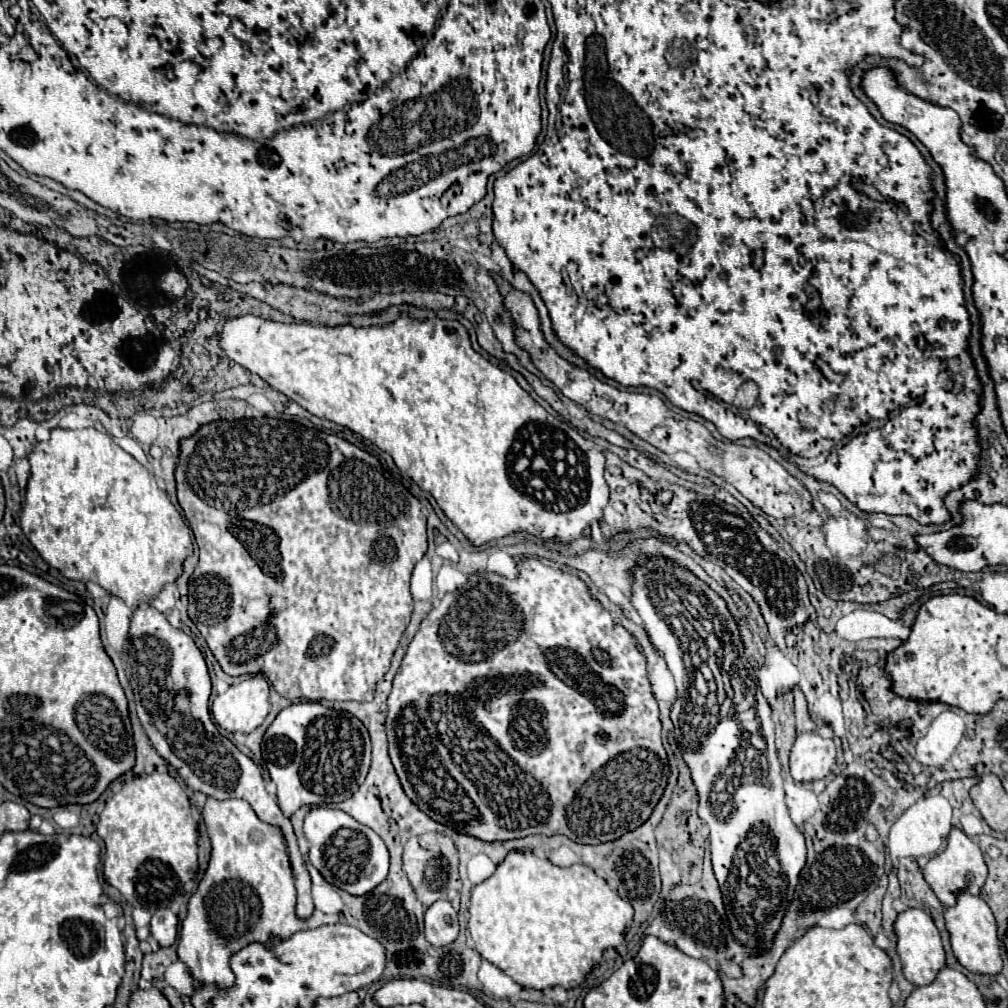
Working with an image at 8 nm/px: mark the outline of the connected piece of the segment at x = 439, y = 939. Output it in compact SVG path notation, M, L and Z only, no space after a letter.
M437 900L425 912L425 938L433 946L451 944L459 934L457 910L449 900Z

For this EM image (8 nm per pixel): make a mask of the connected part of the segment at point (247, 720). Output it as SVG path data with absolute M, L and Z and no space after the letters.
M249 676L247 680L229 686L229 690L213 700L211 714L215 722L219 722L221 728L227 732L243 732L249 734L257 726L263 724L263 720L269 714L269 682L263 676Z

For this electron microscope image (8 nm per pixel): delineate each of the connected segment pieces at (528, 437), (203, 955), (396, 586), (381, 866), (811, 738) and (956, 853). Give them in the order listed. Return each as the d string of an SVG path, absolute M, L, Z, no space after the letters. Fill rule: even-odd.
M249 314L249 316L229 320L219 334L219 344L233 362L241 364L243 368L247 368L253 374L259 374L271 388L275 388L277 392L291 398L293 402L303 406L307 412L315 414L317 418L327 418L339 426L345 426L351 432L363 436L365 440L371 440L383 452L391 454L397 468L403 474L407 474L409 478L413 478L421 490L429 492L437 500L439 508L465 534L465 538L471 542L471 546L483 546L491 540L505 538L511 532L529 532L531 536L547 540L547 542L571 544L571 542L579 540L581 536L585 536L585 532L589 530L589 526L595 520L597 522L603 520L603 510L609 502L609 486L603 478L605 456L595 448L595 444L591 440L583 438L569 422L563 422L563 420L551 416L541 404L537 404L517 384L517 380L509 372L491 364L479 352L475 352L471 348L467 330L459 322L441 320L441 318L419 322L419 320L411 320L409 316L401 316L399 320L395 320L389 326L383 326L383 328L375 328L375 326L373 328L353 328L353 326L327 328L327 326L311 326L311 324L279 324L279 322L263 320L263 318ZM553 448L567 448L565 456L563 456L565 472L561 472L561 474L557 472L557 464L561 464L561 462L557 462L553 458Z
M207 798L203 818L213 850L207 872L189 900L177 944L179 960L193 974L193 990L201 986L233 986L229 958L249 942L289 938L297 930L339 922L339 916L319 910L309 920L295 916L295 884L283 834L279 828L261 822L245 800Z
M251 418L251 420L233 420L233 422L227 422L227 420L219 420L219 422L213 422L213 424L205 424L199 428L199 432L187 440L181 442L181 456L179 456L179 464L177 464L177 470L175 470L175 480L177 480L177 498L179 498L179 504L185 512L185 518L189 520L189 526L195 534L195 540L197 540L197 546L199 546L199 564L195 568L195 572L191 574L189 578L189 618L193 620L193 624L199 628L199 632L203 634L207 646L211 648L213 656L217 658L217 662L221 664L221 668L225 670L225 674L229 676L241 676L241 674L263 674L271 684L273 688L285 696L285 698L305 698L305 700L355 700L355 702L371 702L373 700L373 690L375 690L375 684L383 678L383 674L389 670L389 662L393 658L393 652L401 640L401 634L405 632L407 624L409 624L409 618L411 618L411 612L413 612L413 600L411 600L411 594L409 594L409 578L411 578L411 572L413 572L413 566L425 556L427 552L427 534L425 534L425 516L421 512L421 502L409 494L409 490L397 480L393 478L389 472L385 472L379 464L377 458L373 458L371 454L359 450L357 446L345 442L343 438L337 438L333 434L325 434L317 428L305 428L303 424L295 424L295 422L287 422L287 420L275 420L275 418ZM401 518L405 518L405 532L401 528ZM341 522L341 526L333 526L333 530L329 530L329 534L319 534L319 524L337 524Z
M313 808L305 816L305 836L311 844L311 864L321 872L321 876L329 884L349 892L351 896L367 894L387 878L389 852L385 848L385 842L369 826L359 824L343 810Z
M817 732L799 734L789 756L789 768L795 782L821 780L835 764L835 744Z
M953 828L947 840L949 840L949 844L947 844L945 852L933 856L927 862L927 866L923 870L923 876L929 882L931 890L937 894L937 898L945 906L953 906L957 902L959 892L971 892L971 894L981 892L981 886L985 884L985 878L987 878L987 866L983 862L983 854L981 854L979 846L965 832Z

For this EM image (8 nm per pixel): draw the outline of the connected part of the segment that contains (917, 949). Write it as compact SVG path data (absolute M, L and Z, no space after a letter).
M909 908L897 916L893 928L897 934L897 954L901 958L905 978L915 986L931 984L933 978L937 976L937 972L945 966L945 950L943 950L941 936L939 936L939 930L937 930L933 918L929 918L929 914L925 914L925 910Z

